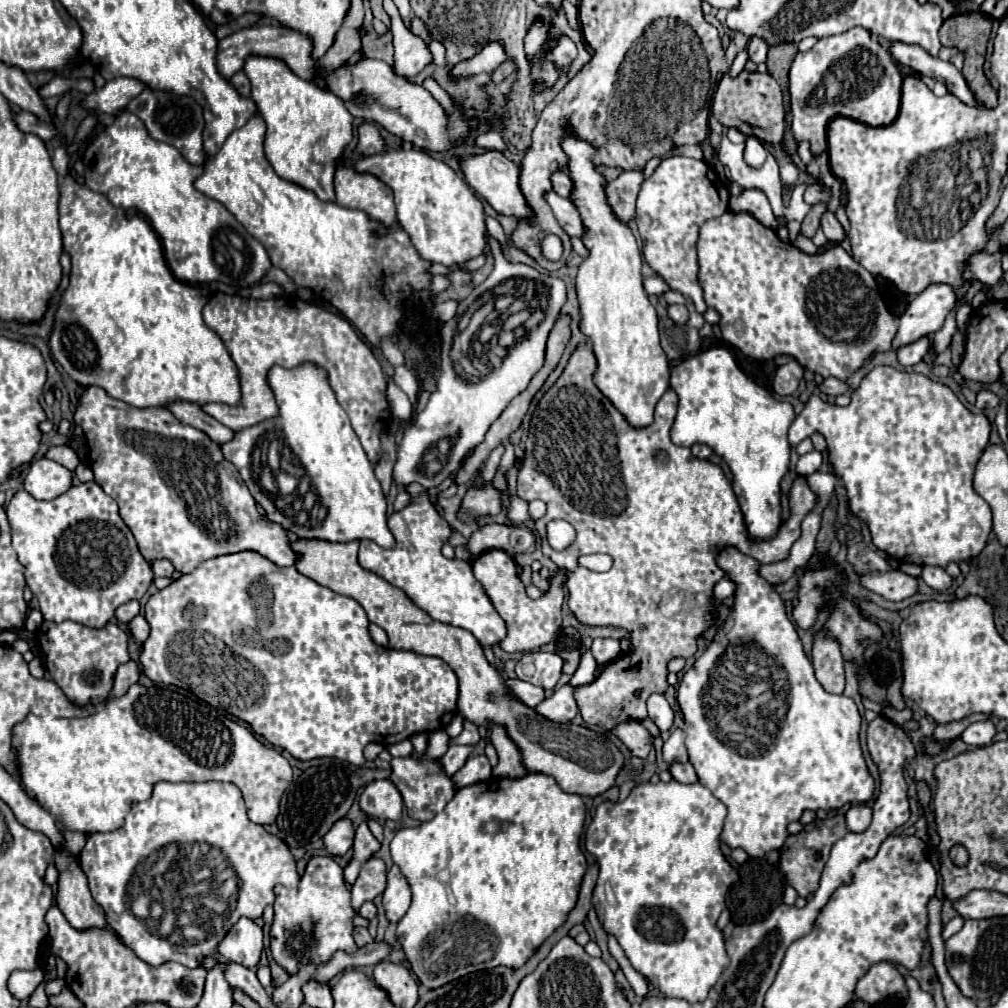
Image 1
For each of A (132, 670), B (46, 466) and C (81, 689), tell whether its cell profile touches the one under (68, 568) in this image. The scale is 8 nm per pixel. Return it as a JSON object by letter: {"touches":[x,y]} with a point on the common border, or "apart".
{"A":"apart","B":{"touches":[45,499]},"C":{"touches":[78,623]}}

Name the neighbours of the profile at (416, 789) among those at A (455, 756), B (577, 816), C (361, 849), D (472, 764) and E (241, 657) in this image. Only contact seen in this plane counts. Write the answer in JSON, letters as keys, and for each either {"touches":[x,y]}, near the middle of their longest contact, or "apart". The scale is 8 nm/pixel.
{"A":{"touches":[442,764]},"B":{"touches":[443,809]},"C":"apart","D":{"touches":[455,783]},"E":{"touches":[434,729]}}

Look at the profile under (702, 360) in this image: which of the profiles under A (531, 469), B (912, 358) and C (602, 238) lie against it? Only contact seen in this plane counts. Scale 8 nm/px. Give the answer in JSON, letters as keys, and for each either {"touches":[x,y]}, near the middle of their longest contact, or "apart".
{"A":{"touches":[744,518]},"B":"apart","C":{"touches":[669,376]}}

